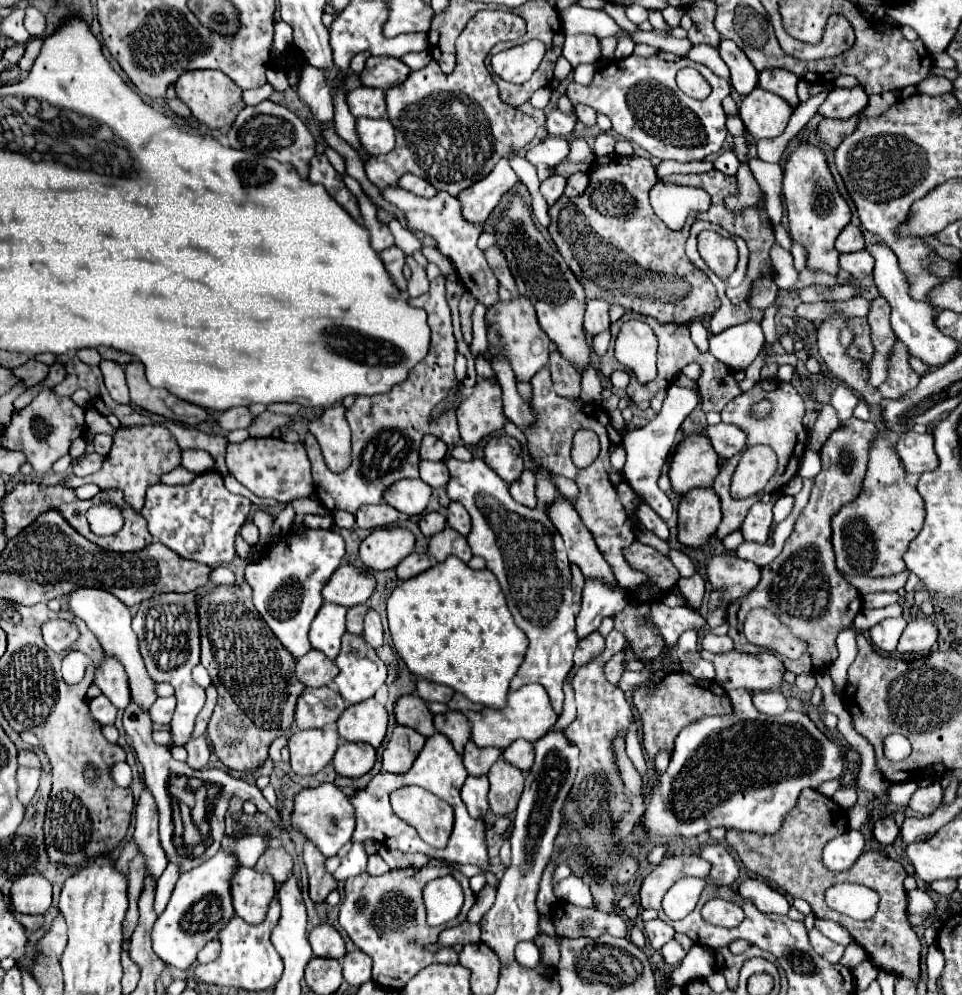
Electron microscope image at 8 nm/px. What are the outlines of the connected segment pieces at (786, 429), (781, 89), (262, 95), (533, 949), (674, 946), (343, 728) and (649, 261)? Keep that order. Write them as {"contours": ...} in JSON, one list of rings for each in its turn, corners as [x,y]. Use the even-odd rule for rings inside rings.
{"contours":[[[[758,381],[750,391],[742,393],[740,397],[736,397],[732,403],[728,403],[722,409],[722,423],[730,423],[730,425],[736,425],[738,429],[742,429],[746,433],[746,447],[762,443],[762,445],[770,445],[774,449],[774,453],[778,455],[778,471],[768,481],[768,491],[772,491],[772,493],[784,489],[790,483],[790,479],[794,479],[798,473],[800,459],[804,455],[806,439],[808,439],[808,431],[802,425],[804,409],[806,409],[804,399],[798,395],[798,391],[790,383],[784,383],[784,381]],[[760,399],[770,399],[774,403],[772,413],[766,419],[750,419],[748,409],[752,403],[756,403]]],[[[764,69],[762,73],[758,73],[758,77],[760,77],[758,85],[762,89],[788,99],[788,103],[792,103],[792,107],[798,105],[798,95],[796,95],[798,79],[794,77],[794,73],[784,71],[784,69]]],[[[266,83],[266,85],[264,85],[264,87],[260,87],[260,89],[246,91],[246,95],[244,95],[242,99],[244,99],[244,103],[246,103],[246,105],[258,105],[258,103],[266,101],[270,95],[272,95],[272,87]]],[[[522,941],[518,947],[516,947],[516,961],[520,961],[522,967],[526,969],[534,969],[538,963],[540,963],[540,951],[538,947],[530,941]]],[[[672,939],[672,941],[668,941],[668,943],[662,947],[662,955],[664,955],[664,961],[666,961],[666,963],[678,965],[678,963],[684,959],[686,951]]],[[[376,699],[346,707],[338,719],[338,733],[346,741],[364,741],[378,747],[386,735],[388,715]]],[[[618,153],[598,157],[590,167],[590,185],[584,191],[584,195],[574,199],[568,199],[562,195],[560,201],[554,207],[550,207],[552,225],[548,231],[560,255],[564,257],[566,265],[582,283],[588,299],[602,299],[610,305],[622,305],[626,311],[650,315],[658,323],[682,325],[682,323],[700,319],[704,315],[712,315],[714,311],[718,311],[718,303],[720,303],[716,295],[716,287],[712,285],[712,281],[704,271],[690,263],[690,259],[684,253],[684,241],[687,241],[690,225],[686,225],[680,231],[672,231],[664,225],[664,221],[660,221],[654,215],[648,201],[648,181],[656,181],[656,171],[650,159],[644,159],[638,155],[622,157]],[[674,267],[676,267],[676,273],[682,273],[684,283],[688,283],[688,293],[684,293],[680,301],[674,301],[674,293],[672,293]]]]}

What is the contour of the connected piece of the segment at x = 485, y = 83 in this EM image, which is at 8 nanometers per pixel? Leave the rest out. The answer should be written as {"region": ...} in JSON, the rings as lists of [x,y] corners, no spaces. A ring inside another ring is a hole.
{"region":[[[478,11],[456,41],[456,69],[452,75],[442,73],[438,63],[430,61],[424,69],[412,71],[402,85],[390,87],[386,107],[396,129],[396,147],[368,161],[368,179],[384,189],[396,185],[404,173],[416,173],[438,191],[458,195],[468,185],[484,179],[502,157],[520,153],[534,139],[538,125],[520,109],[504,105],[484,59],[496,43],[520,39],[524,33],[526,21],[516,13]]]}

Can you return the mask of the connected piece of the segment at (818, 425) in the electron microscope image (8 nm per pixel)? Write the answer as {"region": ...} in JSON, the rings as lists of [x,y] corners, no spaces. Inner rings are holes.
{"region":[[[830,403],[823,405],[813,429],[809,432],[808,448],[820,451],[829,435],[839,427],[839,419]]]}

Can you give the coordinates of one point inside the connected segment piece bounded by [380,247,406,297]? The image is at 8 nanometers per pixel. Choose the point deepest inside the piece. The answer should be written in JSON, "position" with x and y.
{"position":[393,259]}

